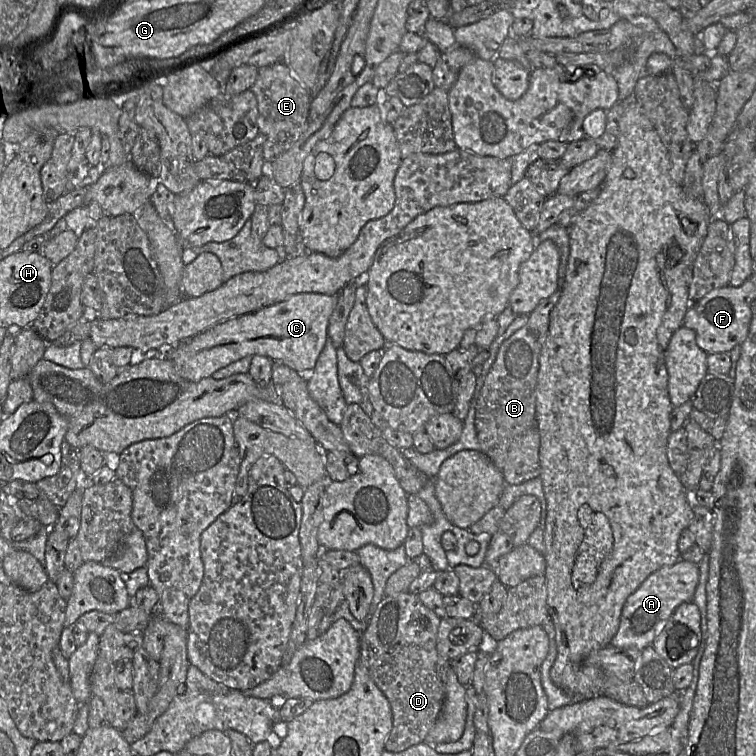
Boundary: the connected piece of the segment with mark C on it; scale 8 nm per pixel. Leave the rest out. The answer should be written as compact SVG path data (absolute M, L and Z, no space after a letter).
M300 293L292 295L284 301L217 324L193 338L167 349L170 350L167 354L156 352L153 355L166 355L174 364L176 372L190 382L198 382L203 378L210 377L215 371L246 356L254 355L264 356L274 363L284 364L302 376L310 375L328 340L329 321L337 302L338 294Z

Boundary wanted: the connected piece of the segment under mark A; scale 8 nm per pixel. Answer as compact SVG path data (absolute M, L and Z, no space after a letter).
M682 559L674 565L663 566L650 574L625 601L619 629L612 638L610 645L619 648L636 647L641 651L652 645L661 625L672 615L675 609L684 602L694 600L698 582L698 564Z

